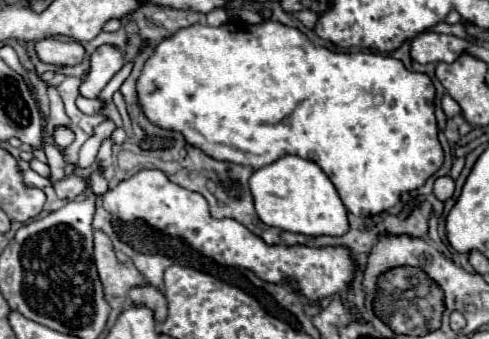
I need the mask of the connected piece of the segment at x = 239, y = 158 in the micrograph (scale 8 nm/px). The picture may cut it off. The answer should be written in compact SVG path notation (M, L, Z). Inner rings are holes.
M235 20L227 22L223 26L201 26L193 24L189 28L177 30L173 36L163 38L157 46L151 58L145 62L141 76L137 78L137 100L139 106L145 114L145 118L153 124L157 124L163 130L173 130L179 132L189 146L195 146L203 150L207 156L223 162L233 162L233 164L243 164L251 166L253 170L263 168L275 160L279 160L285 154L295 154L307 160L313 160L319 164L319 168L331 178L335 184L345 208L355 214L355 216L375 216L381 212L387 212L399 202L399 192L411 192L417 190L425 184L429 176L437 172L437 168L443 164L443 150L437 140L437 120L435 120L435 88L429 80L429 76L419 74L419 72L409 72L405 66L395 60L393 56L383 56L383 54L369 54L369 52L355 52L355 54L337 54L327 48L315 46L309 42L305 34L301 34L295 28L287 28L279 22L261 22L257 26Z

